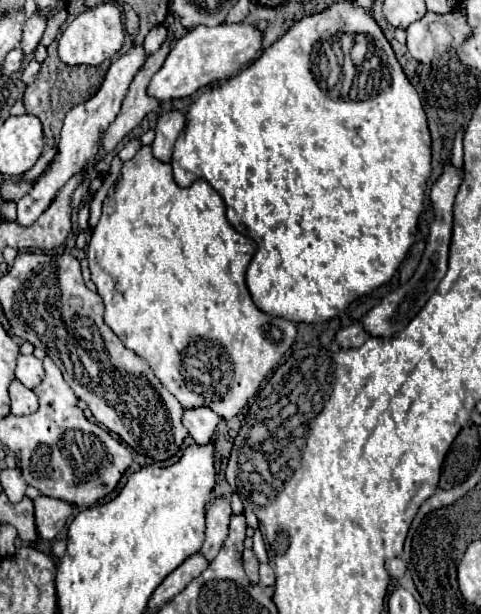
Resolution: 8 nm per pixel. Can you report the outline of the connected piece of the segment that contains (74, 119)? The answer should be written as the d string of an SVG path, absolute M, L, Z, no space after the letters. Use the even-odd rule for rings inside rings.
M135 47L129 53L125 53L123 57L119 57L117 61L113 61L109 71L107 71L107 75L105 75L103 85L99 87L99 91L89 101L85 101L83 105L73 107L65 115L61 137L59 137L59 143L57 143L57 155L53 157L49 167L37 177L37 181L33 183L29 193L23 199L17 201L17 223L21 227L29 227L31 223L35 223L35 219L39 219L39 215L51 205L51 201L63 189L63 185L75 173L85 171L87 165L95 161L95 155L97 155L99 143L101 143L101 131L105 133L107 127L115 121L115 117L117 117L117 113L121 109L121 101L127 95L127 89L131 85L131 79L143 67L143 63L145 63L143 47Z

